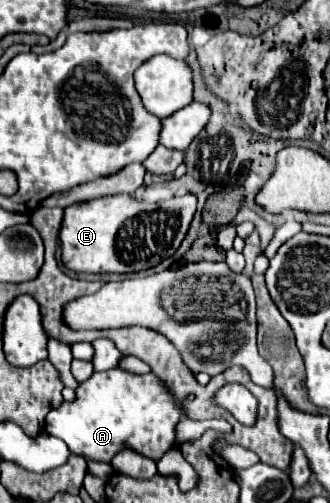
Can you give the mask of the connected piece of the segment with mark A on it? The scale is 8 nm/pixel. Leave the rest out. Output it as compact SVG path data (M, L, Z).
M108 369L80 383L74 401L62 401L60 407L50 411L44 429L62 439L72 453L94 461L110 463L122 449L132 449L158 461L174 445L174 427L180 417L182 411L152 373L130 375L120 369Z

